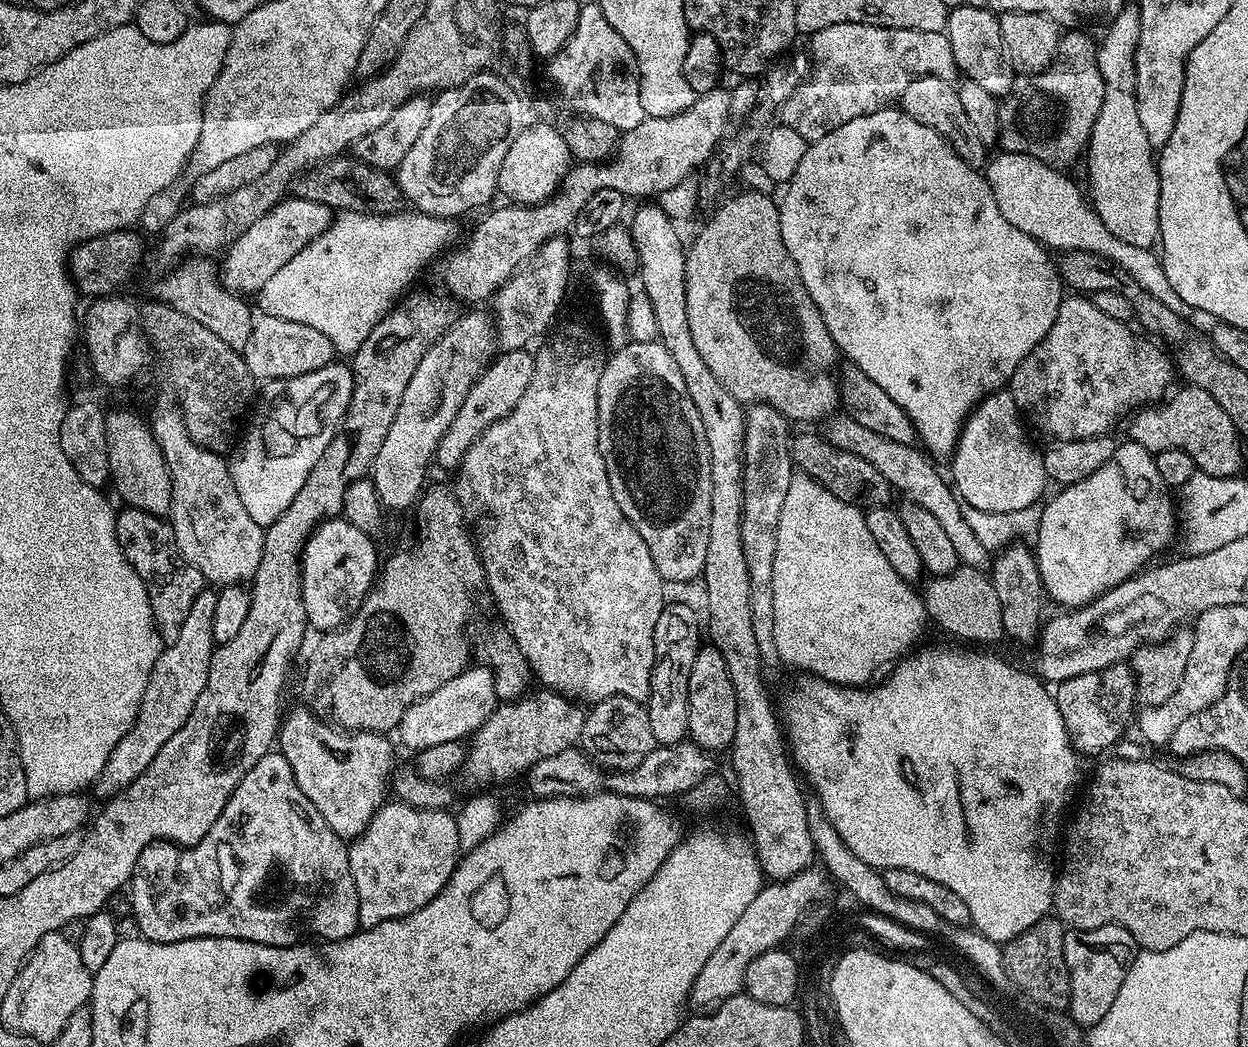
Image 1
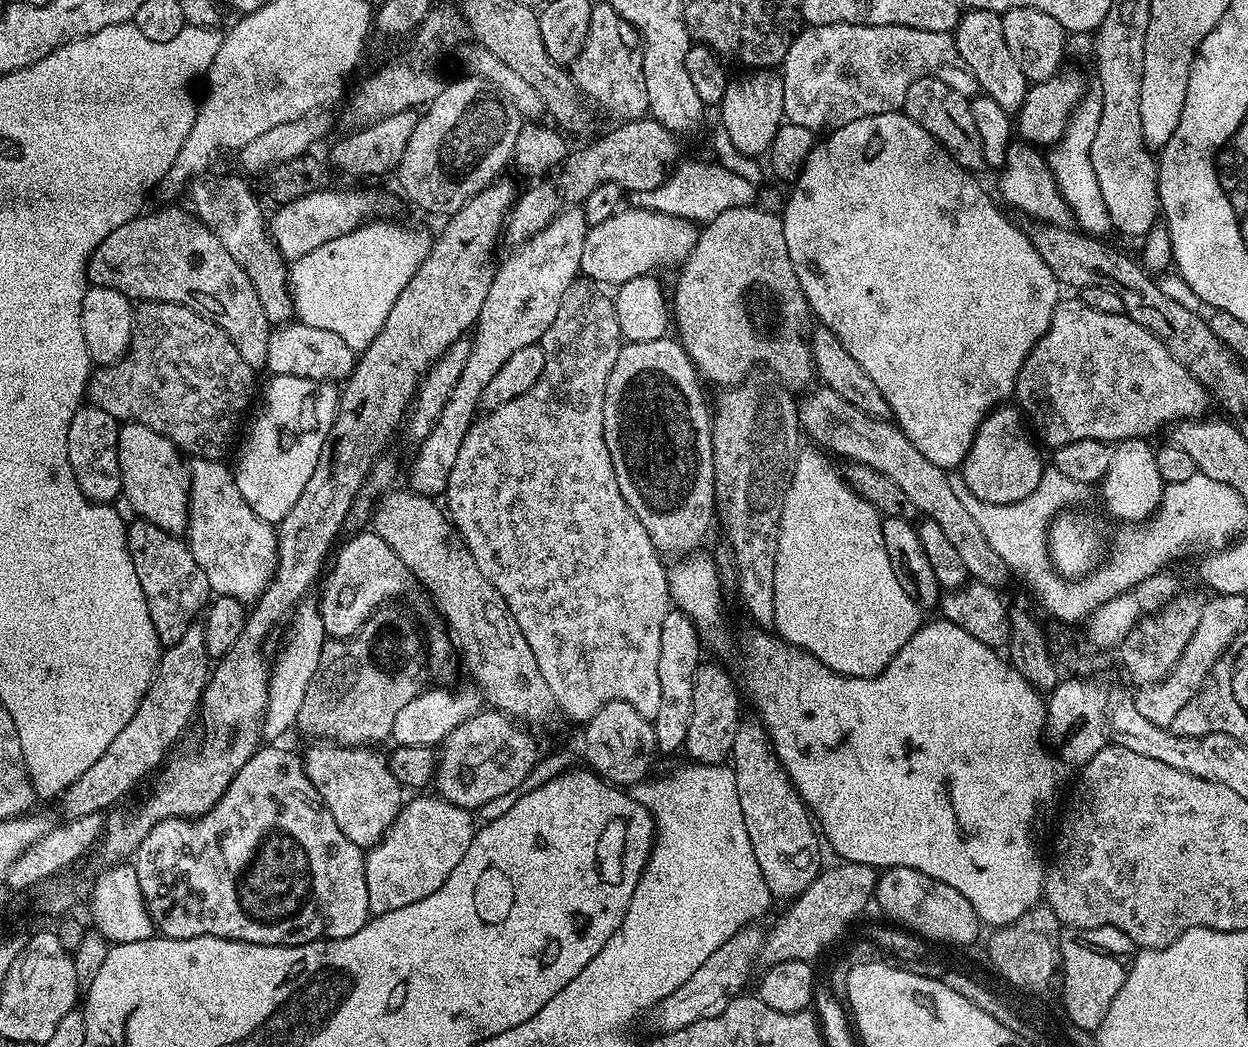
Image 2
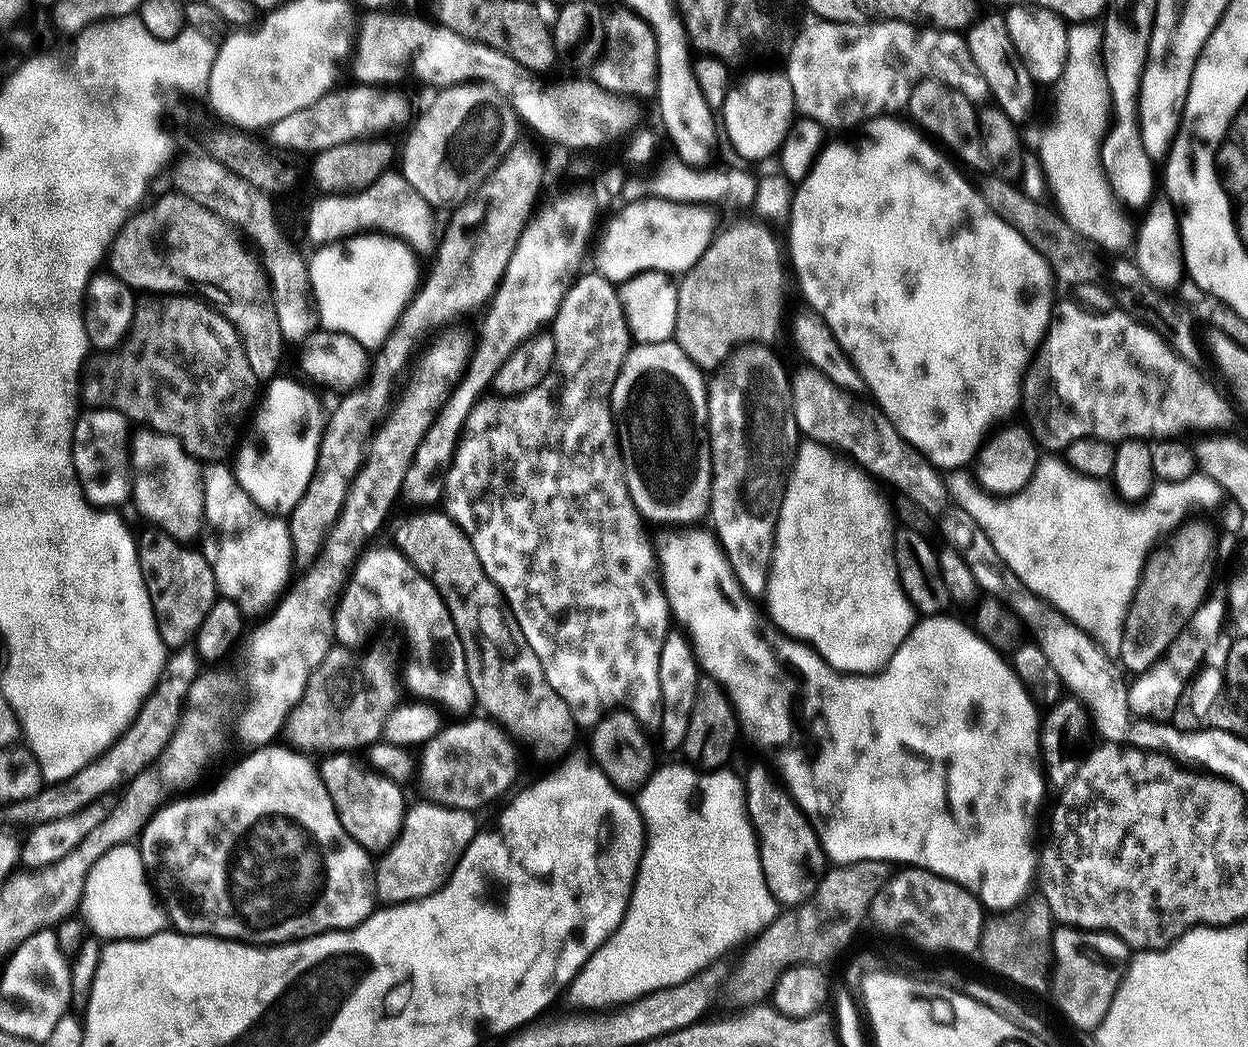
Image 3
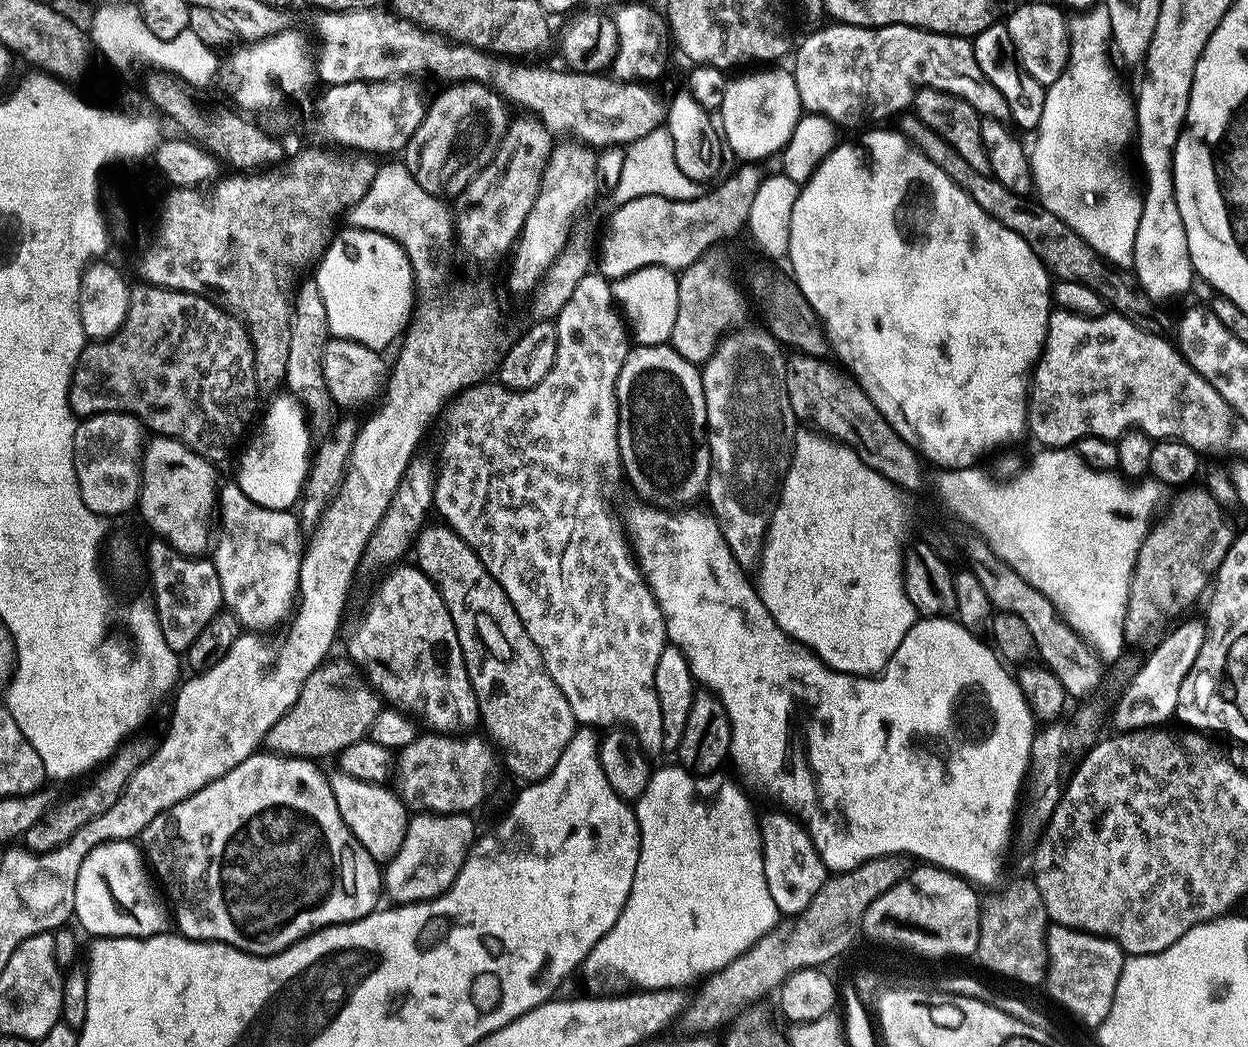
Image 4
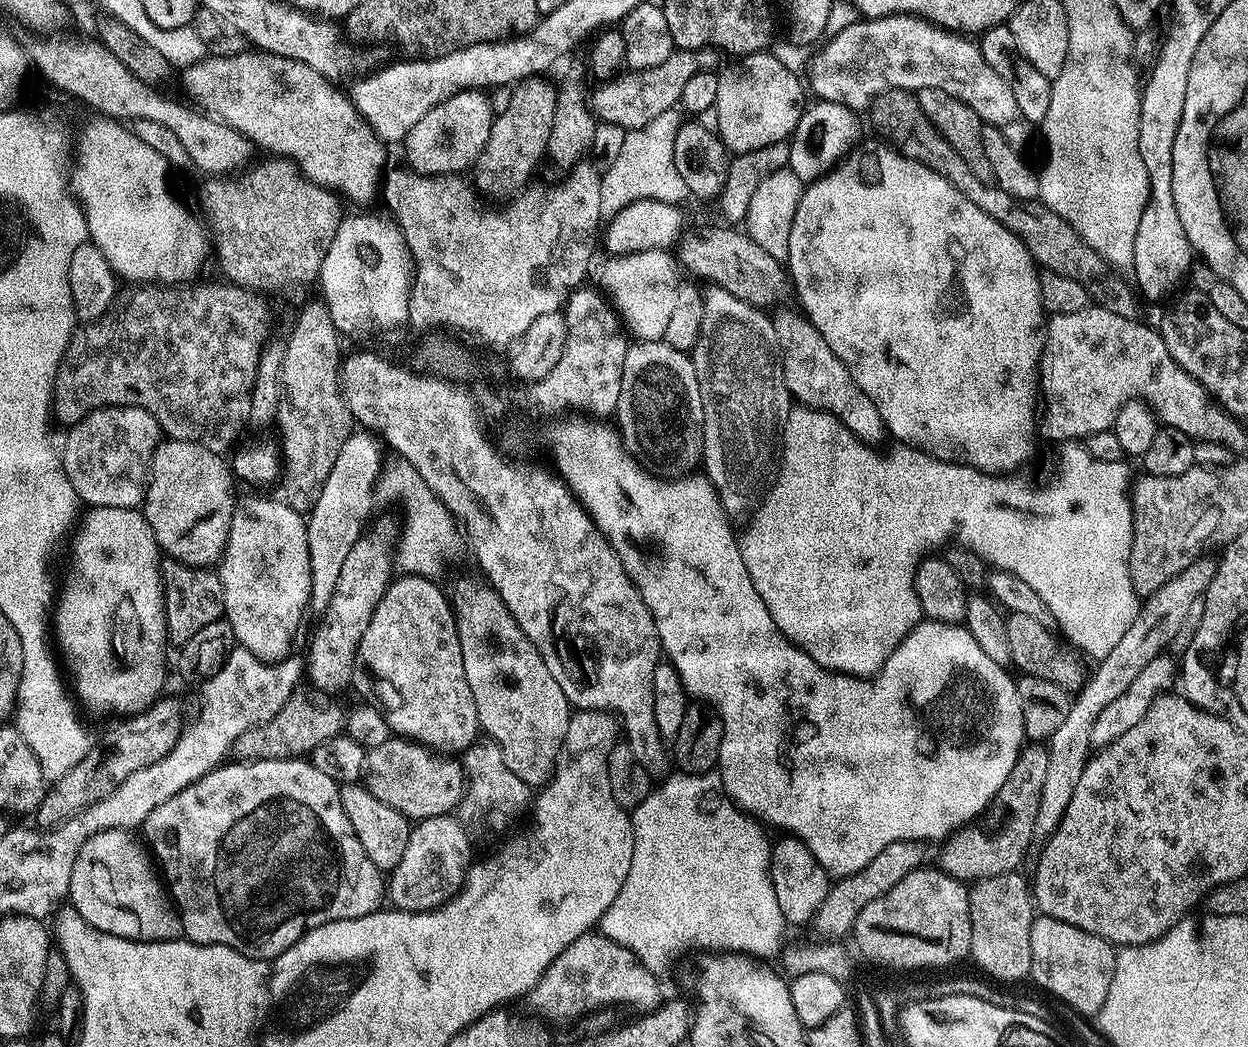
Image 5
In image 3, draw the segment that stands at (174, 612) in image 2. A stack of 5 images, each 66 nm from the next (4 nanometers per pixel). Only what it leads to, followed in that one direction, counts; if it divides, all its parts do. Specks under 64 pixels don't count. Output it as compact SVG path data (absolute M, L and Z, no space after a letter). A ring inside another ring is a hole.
M145 527L144 533L139 533L136 542L136 553L140 559L140 572L144 575L144 585L150 594L150 602L156 619L156 629L162 638L165 648L179 650L191 645L196 639L198 626L202 626L202 618L210 614L210 606L218 598L218 589L211 559L200 552L195 552L192 546L173 538L160 528Z

